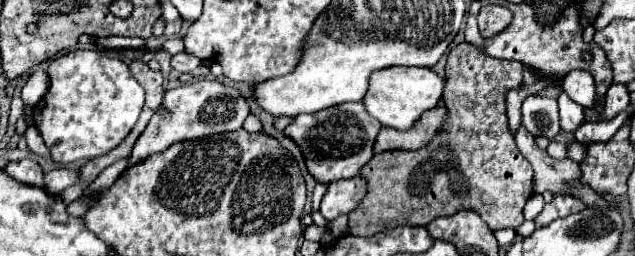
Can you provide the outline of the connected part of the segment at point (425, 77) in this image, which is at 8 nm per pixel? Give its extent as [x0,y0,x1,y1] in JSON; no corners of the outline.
[364,66,444,130]

